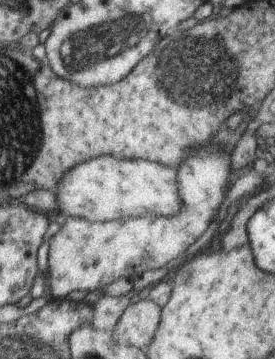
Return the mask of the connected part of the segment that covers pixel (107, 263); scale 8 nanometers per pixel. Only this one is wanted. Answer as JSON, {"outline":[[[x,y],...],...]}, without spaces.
{"outline":[[[207,144],[196,154],[188,156],[188,164],[177,168],[177,183],[181,196],[181,211],[171,217],[147,214],[136,218],[119,218],[115,221],[89,221],[80,217],[61,218],[60,230],[49,240],[49,255],[46,280],[50,283],[51,296],[54,299],[65,299],[70,292],[100,292],[105,286],[122,276],[128,279],[139,277],[145,270],[156,270],[167,265],[172,259],[202,236],[216,218],[218,208],[224,201],[226,181],[232,172],[231,153],[208,151]]]}

